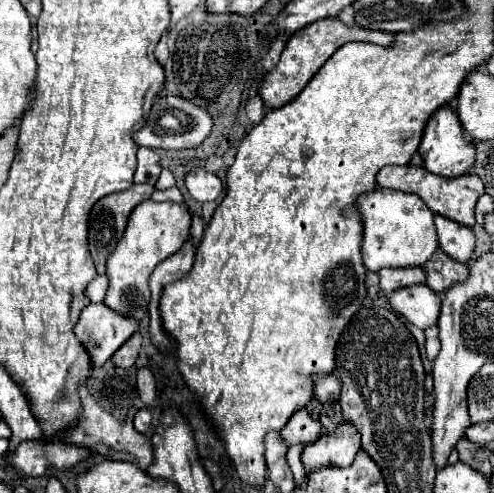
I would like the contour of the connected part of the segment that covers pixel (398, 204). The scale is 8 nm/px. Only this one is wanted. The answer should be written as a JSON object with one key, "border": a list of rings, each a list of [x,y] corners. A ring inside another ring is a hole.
{"border":[[[377,187],[357,199],[359,201],[355,201],[355,209],[359,211],[363,225],[361,255],[369,271],[379,271],[383,267],[423,265],[433,255],[437,249],[433,213],[427,209],[425,201],[419,201],[419,195]]]}

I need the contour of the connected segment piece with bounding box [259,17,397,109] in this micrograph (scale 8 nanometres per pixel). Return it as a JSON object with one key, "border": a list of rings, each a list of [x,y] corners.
{"border":[[[319,19],[299,31],[295,31],[289,39],[287,45],[281,53],[279,63],[265,73],[265,77],[261,79],[261,87],[259,87],[259,97],[263,99],[263,103],[269,109],[277,109],[283,107],[285,103],[289,103],[309,81],[311,77],[317,73],[319,67],[323,67],[325,59],[329,59],[343,43],[349,41],[367,41],[367,43],[377,43],[377,45],[387,45],[391,47],[395,43],[395,35],[397,33],[387,33],[387,31],[379,31],[379,29],[361,29],[361,27],[347,27],[341,23],[341,19]]]}

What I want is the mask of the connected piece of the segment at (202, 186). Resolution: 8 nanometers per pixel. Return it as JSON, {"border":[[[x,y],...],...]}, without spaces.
{"border":[[[193,167],[187,175],[185,175],[185,185],[189,189],[189,195],[201,203],[205,201],[213,201],[221,195],[223,185],[221,179],[215,173],[205,171],[203,167]]]}

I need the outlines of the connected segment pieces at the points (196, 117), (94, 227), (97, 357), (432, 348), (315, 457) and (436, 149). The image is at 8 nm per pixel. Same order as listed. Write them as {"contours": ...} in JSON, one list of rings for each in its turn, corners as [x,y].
{"contours":[[[[159,97],[153,103],[145,127],[139,133],[135,133],[133,139],[137,145],[151,149],[191,149],[199,147],[211,135],[211,129],[213,129],[213,117],[205,109],[181,97]]],[[[133,183],[127,191],[117,191],[117,193],[111,193],[111,195],[105,195],[103,199],[99,199],[93,209],[91,209],[91,215],[89,215],[89,251],[95,259],[95,265],[97,265],[97,273],[99,275],[105,275],[105,261],[109,257],[109,253],[115,249],[115,245],[119,243],[119,239],[123,237],[123,231],[125,231],[125,225],[127,225],[127,219],[131,215],[131,211],[145,199],[151,197],[151,193],[155,191],[155,185],[151,183]]],[[[97,303],[87,305],[81,311],[75,335],[91,357],[91,365],[101,367],[137,331],[137,327],[137,321],[119,317],[119,313],[111,313],[111,309]]],[[[433,325],[433,327],[425,329],[425,337],[427,337],[427,341],[425,341],[427,359],[433,361],[437,357],[437,353],[439,353],[439,349],[441,349],[441,343],[439,343],[439,337],[437,337],[437,327]]],[[[343,423],[333,433],[325,433],[313,445],[307,445],[307,449],[303,449],[301,453],[301,459],[307,471],[311,467],[319,467],[325,463],[351,465],[359,447],[361,447],[359,431],[353,429],[353,425]]],[[[443,105],[427,119],[423,139],[419,145],[419,153],[423,157],[423,165],[435,175],[459,177],[459,175],[465,175],[467,169],[471,169],[471,165],[475,163],[475,147],[473,143],[465,141],[461,121],[457,113],[451,109],[451,105]]]]}

